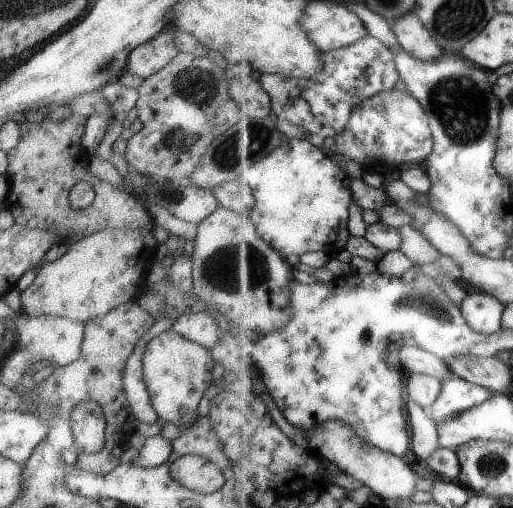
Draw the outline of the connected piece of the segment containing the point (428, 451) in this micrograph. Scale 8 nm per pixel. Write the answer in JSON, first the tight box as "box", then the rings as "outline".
{"box":[409,402,440,460],"outline":[[[412,402],[409,405],[412,411],[413,449],[421,459],[428,460],[440,447],[439,423],[433,418],[431,410],[420,403]]]}

